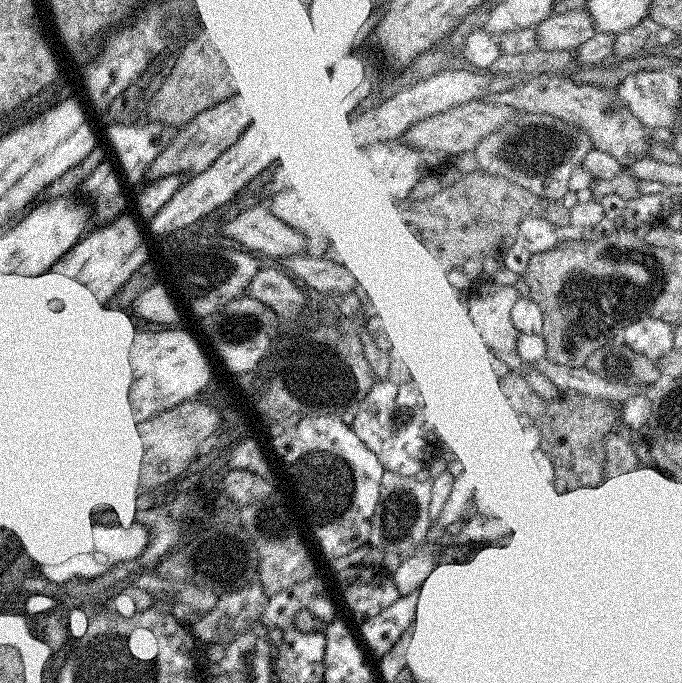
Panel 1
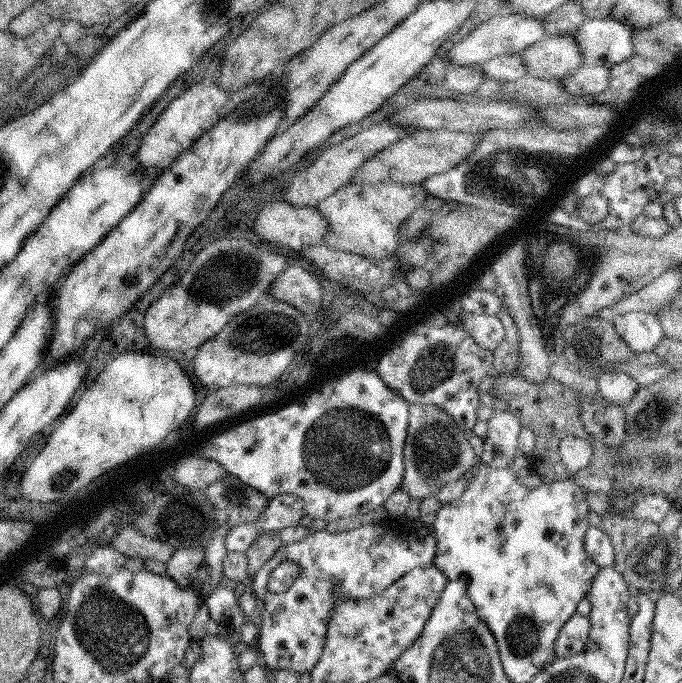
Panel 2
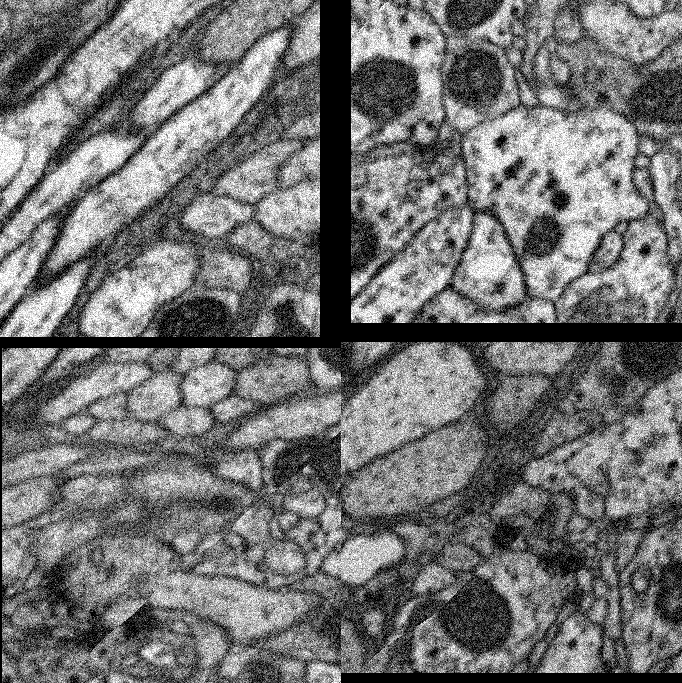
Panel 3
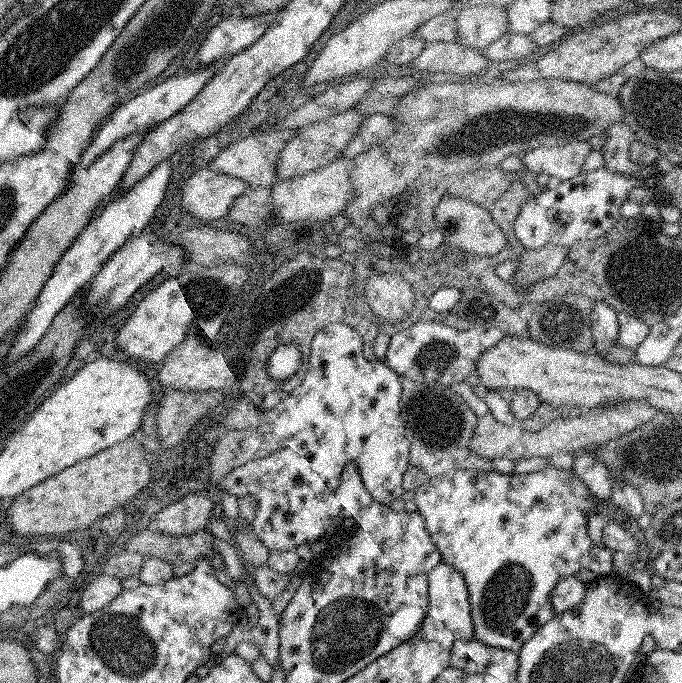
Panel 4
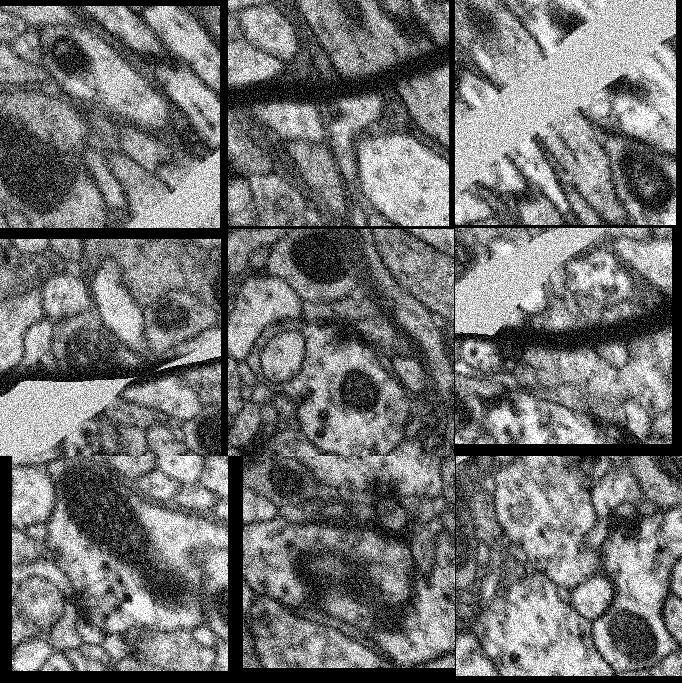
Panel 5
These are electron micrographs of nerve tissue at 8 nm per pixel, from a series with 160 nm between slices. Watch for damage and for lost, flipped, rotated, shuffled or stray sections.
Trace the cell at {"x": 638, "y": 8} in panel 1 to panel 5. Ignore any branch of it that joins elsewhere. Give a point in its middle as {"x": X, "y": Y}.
{"x": 183, "y": 465}

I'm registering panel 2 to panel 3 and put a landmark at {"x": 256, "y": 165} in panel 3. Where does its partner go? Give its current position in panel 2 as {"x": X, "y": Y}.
{"x": 304, "y": 171}

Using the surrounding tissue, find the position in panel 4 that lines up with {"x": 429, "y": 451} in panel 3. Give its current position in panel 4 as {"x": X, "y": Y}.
{"x": 118, "y": 464}

